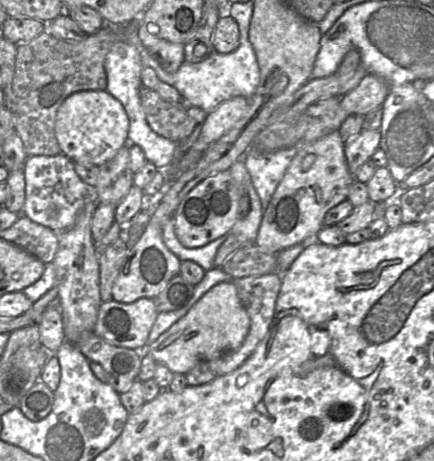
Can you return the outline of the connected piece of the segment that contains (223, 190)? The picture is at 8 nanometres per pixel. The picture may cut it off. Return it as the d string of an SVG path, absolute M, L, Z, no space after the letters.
M229 170L205 178L184 196L173 215L177 239L186 248L196 248L227 236L236 222L238 207L239 190Z

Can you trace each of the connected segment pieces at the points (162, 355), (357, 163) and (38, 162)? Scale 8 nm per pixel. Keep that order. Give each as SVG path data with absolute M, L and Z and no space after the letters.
M232 281L222 282L207 291L189 311L140 353L148 354L173 374L186 374L202 361L237 350L250 328L250 318Z
M363 129L353 139L345 142L346 162L353 176L364 162L371 159L374 152L380 147L380 140L380 130Z
M62 153L56 156L28 156L23 172L25 202L22 215L54 232L73 226L91 190L75 172L74 162Z

